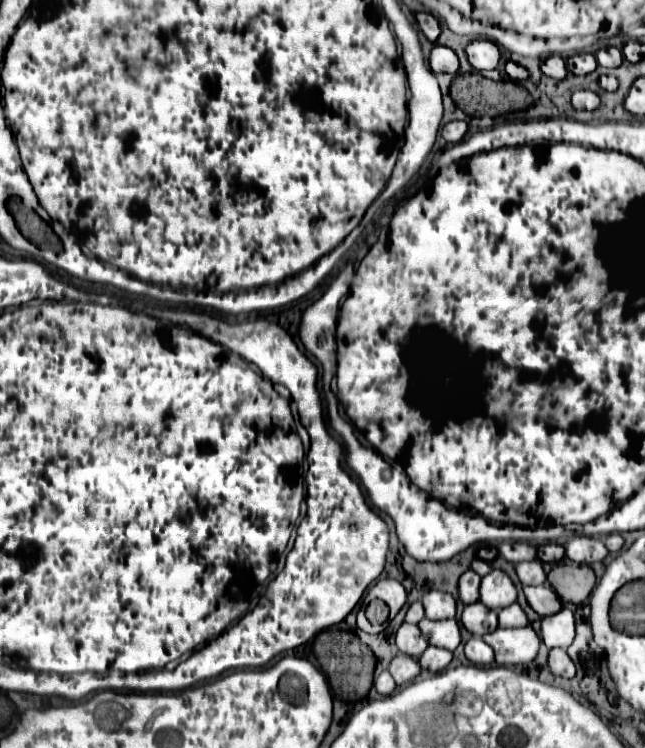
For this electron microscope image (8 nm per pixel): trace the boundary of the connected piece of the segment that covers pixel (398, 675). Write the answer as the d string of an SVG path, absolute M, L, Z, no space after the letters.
M397 655L397 657L393 657L393 661L389 665L389 673L393 675L397 685L405 685L405 683L413 681L421 673L421 667L413 657Z

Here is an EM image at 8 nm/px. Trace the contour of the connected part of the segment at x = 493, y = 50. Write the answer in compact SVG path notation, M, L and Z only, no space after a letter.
M475 39L467 45L467 57L469 57L469 63L477 71L489 71L489 69L497 67L501 55L499 55L499 49L493 41Z

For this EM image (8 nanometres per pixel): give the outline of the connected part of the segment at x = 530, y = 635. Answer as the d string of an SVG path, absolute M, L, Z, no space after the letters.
M533 627L501 629L483 635L483 641L495 651L497 665L521 665L531 663L539 651L539 637Z

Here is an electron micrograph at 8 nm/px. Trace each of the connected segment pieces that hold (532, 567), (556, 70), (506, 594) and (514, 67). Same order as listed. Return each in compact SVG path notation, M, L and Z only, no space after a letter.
M525 561L525 563L519 563L517 565L517 575L519 575L519 581L523 585L543 585L547 575L541 567L541 561Z
M557 55L549 57L549 59L541 65L541 71L543 71L545 75L553 77L553 79L565 79L567 73L569 73L567 67L565 67L565 61L563 61L561 57L557 57Z
M493 569L489 575L485 575L481 579L479 601L485 607L489 607L493 611L501 611L503 607L509 607L515 599L517 599L517 591L515 591L511 579L503 571Z
M509 61L509 63L505 65L505 71L507 71L507 75L509 75L513 81L525 81L525 79L529 77L529 71L527 71L525 67L513 63L513 61Z

